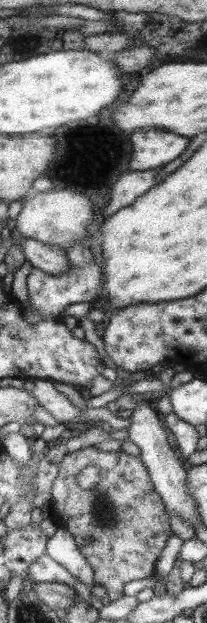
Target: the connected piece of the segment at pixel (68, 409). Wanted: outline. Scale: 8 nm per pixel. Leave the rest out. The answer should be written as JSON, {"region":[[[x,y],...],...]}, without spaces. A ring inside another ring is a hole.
{"region":[[[34,380],[34,386],[30,394],[39,405],[51,414],[51,417],[59,424],[67,425],[73,421],[102,421],[109,423],[111,429],[127,429],[129,428],[128,418],[116,417],[105,406],[99,408],[79,409],[65,398],[65,396],[53,388],[49,380]]]}

